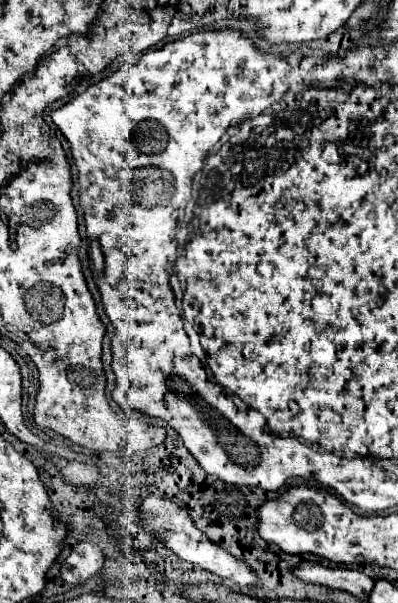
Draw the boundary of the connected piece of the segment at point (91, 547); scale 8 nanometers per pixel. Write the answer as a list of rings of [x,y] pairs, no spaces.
[[[81,541],[73,547],[71,555],[63,561],[61,565],[61,577],[67,583],[79,585],[85,579],[93,577],[101,567],[103,567],[103,551],[99,545],[89,543],[89,541]]]

